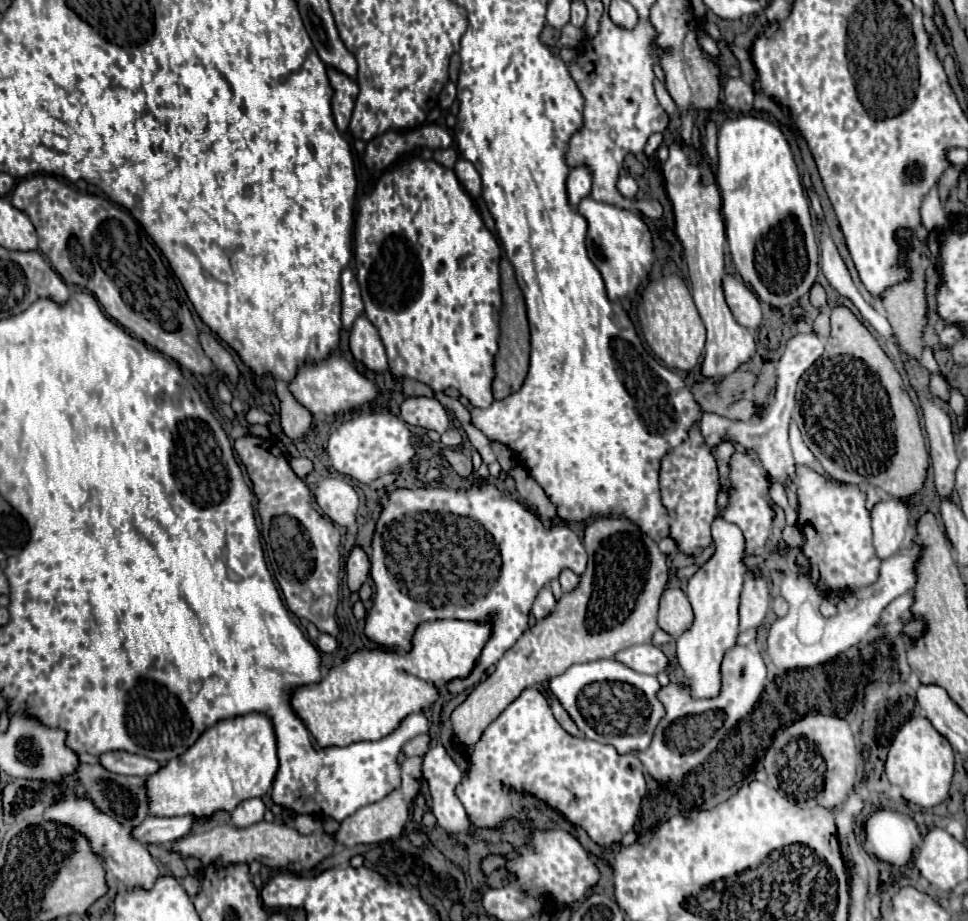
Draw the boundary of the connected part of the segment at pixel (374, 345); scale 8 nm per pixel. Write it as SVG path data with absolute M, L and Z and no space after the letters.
M360 315L350 331L350 351L354 359L360 361L368 371L374 371L374 373L388 371L382 339L366 315Z

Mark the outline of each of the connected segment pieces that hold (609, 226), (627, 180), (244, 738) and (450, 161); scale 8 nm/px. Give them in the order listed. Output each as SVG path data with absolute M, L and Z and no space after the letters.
M584 197L580 201L578 213L588 221L588 235L586 235L588 253L590 253L590 259L596 263L598 271L602 273L608 299L616 301L620 297L634 293L640 287L640 283L648 279L648 273L652 271L656 261L652 233L644 217L640 217L634 211L616 207L612 203L594 201L592 197Z
M622 175L622 177L618 179L618 191L620 191L624 197L632 199L632 197L636 195L636 191L638 191L638 183L634 181L634 177Z
M246 713L218 721L210 727L184 755L168 761L156 775L148 777L148 801L150 815L174 817L174 815L198 815L208 817L218 809L234 811L236 805L250 797L262 797L272 789L274 777L278 773L278 751L276 751L276 733L272 719L266 713Z
M454 147L437 152L437 162L444 167L452 169L458 159L458 153Z

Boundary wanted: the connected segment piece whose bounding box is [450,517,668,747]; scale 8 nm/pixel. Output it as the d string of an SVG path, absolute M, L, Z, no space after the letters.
M594 517L584 529L584 549L588 553L588 567L580 575L578 587L562 593L562 597L556 601L554 611L548 617L536 621L532 627L528 627L522 633L522 637L502 655L496 671L484 683L480 683L460 707L454 709L450 719L456 733L456 743L462 743L466 747L478 743L484 729L506 709L506 705L510 705L510 701L516 701L520 697L522 689L546 683L554 675L562 675L568 667L576 663L610 659L626 647L650 643L652 633L658 627L656 625L658 599L668 583L666 557L660 553L658 545L636 523L624 517Z

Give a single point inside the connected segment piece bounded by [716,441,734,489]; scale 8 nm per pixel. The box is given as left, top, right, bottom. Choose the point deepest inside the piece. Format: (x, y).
(724, 450)

